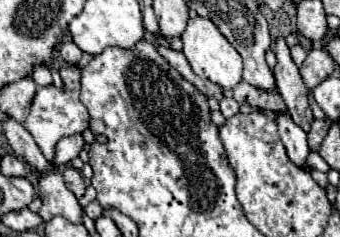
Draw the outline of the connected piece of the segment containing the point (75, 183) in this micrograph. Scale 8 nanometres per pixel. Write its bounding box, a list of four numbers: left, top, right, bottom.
[63,166,85,198]

